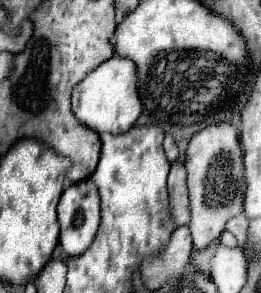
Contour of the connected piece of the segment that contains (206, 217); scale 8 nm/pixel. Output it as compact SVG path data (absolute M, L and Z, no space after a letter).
M221 122L197 132L187 146L185 170L191 212L191 220L187 226L193 238L193 250L205 250L221 236L227 220L243 212L245 178L243 178L243 150L239 144L237 128L229 122Z

